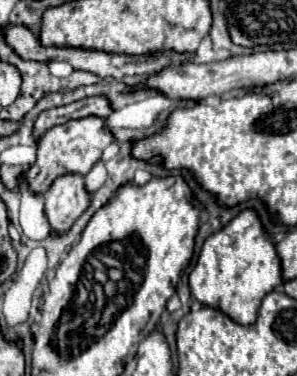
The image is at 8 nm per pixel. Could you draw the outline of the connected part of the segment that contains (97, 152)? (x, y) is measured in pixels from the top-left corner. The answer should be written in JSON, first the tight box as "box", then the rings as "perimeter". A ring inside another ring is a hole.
{"box":[20,116,114,194],"perimeter":[[[88,116],[82,120],[70,120],[62,126],[50,128],[40,140],[38,140],[38,152],[34,164],[20,174],[20,184],[26,184],[30,192],[44,194],[52,182],[64,174],[88,174],[90,168],[100,160],[102,150],[112,144],[114,138],[106,130],[104,120],[96,116]]]}

